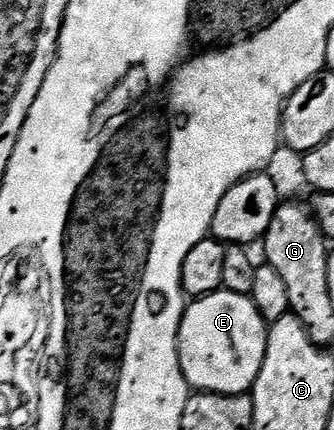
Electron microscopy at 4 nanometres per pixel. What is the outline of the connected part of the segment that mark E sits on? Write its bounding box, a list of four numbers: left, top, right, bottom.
[179,289,269,395]

